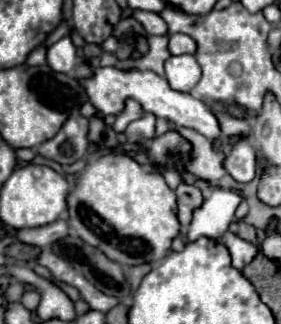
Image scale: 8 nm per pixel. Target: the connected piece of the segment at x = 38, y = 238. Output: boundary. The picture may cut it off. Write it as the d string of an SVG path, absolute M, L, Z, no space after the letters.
M56 220L48 226L40 226L40 228L20 228L16 230L16 238L24 244L32 244L38 248L50 246L52 242L64 238L68 234L68 222L66 220Z

